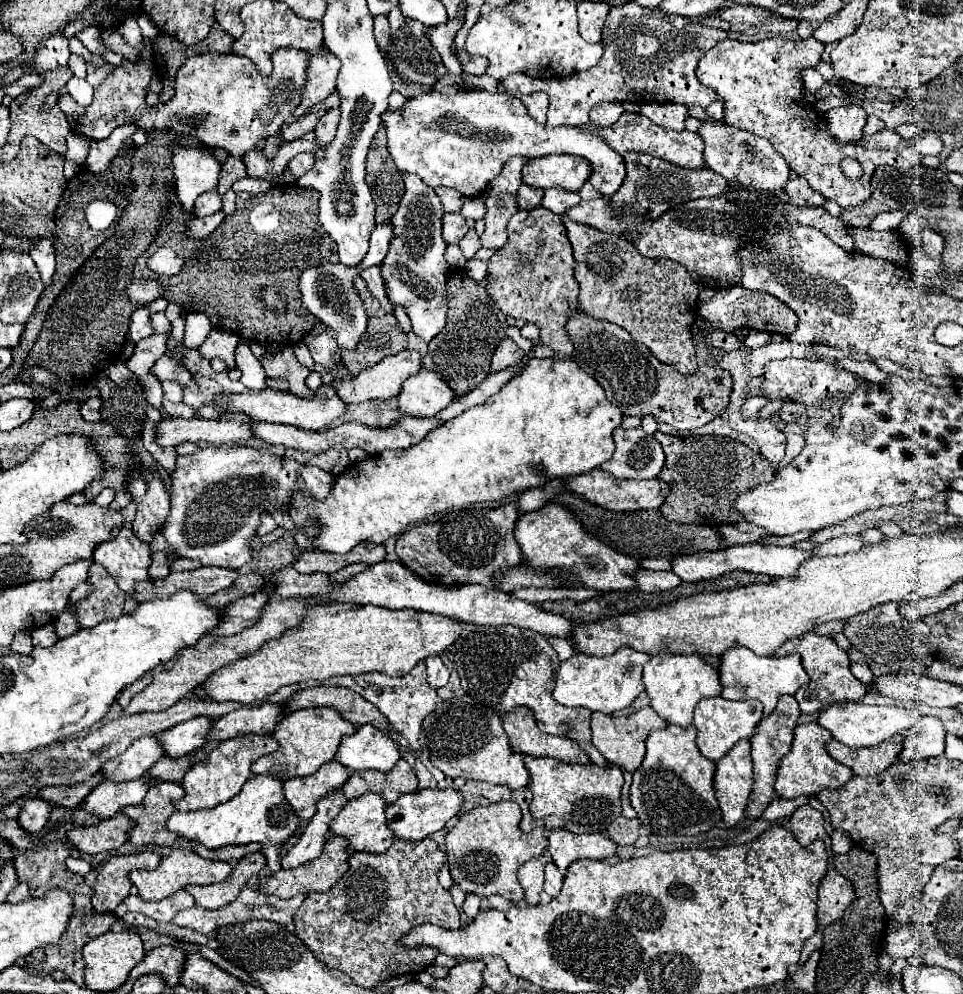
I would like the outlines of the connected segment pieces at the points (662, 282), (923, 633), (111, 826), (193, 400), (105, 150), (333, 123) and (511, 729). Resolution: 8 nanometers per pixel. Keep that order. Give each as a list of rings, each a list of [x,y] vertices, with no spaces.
[[[563,218],[567,236],[573,246],[575,256],[575,278],[579,282],[579,308],[597,320],[609,320],[623,330],[627,330],[637,342],[645,344],[653,356],[661,362],[669,362],[681,374],[693,374],[697,370],[695,348],[691,342],[691,324],[697,316],[697,284],[691,280],[687,270],[677,262],[659,258],[645,258],[637,252],[637,248],[621,236],[601,232],[587,224],[577,224],[569,218]]]
[[[887,602],[885,606],[875,606],[873,610],[865,614],[857,614],[855,618],[845,622],[845,636],[851,640],[851,644],[861,650],[865,656],[869,656],[877,664],[889,664],[895,670],[913,670],[919,672],[925,666],[925,660],[921,658],[923,648],[927,644],[929,636],[929,626],[923,620],[911,622],[905,620],[899,614],[899,604],[897,602]]]
[[[115,814],[109,820],[101,820],[95,826],[89,828],[73,828],[67,832],[67,838],[75,844],[75,848],[83,854],[99,854],[99,852],[109,852],[117,850],[127,842],[129,830],[135,826],[131,818],[125,814]]]
[[[201,372],[193,374],[193,384],[195,384],[193,388],[181,386],[181,388],[183,388],[183,402],[185,402],[187,406],[191,406],[193,410],[199,408],[199,406],[205,406],[205,404],[215,402],[215,400],[223,394],[221,386],[219,386],[215,380],[203,376]]]
[[[135,124],[123,125],[117,127],[107,139],[92,140],[84,163],[84,166],[87,166],[85,169],[95,176],[100,175],[118,155],[125,139],[131,137],[136,131]]]
[[[331,108],[325,112],[325,116],[319,120],[315,128],[315,138],[317,138],[317,152],[315,158],[323,158],[327,144],[335,138],[339,126],[339,108]]]
[[[517,706],[517,710],[501,716],[513,752],[531,756],[549,756],[563,762],[589,762],[589,756],[579,748],[577,742],[565,736],[551,736],[539,730],[535,716],[529,708]]]

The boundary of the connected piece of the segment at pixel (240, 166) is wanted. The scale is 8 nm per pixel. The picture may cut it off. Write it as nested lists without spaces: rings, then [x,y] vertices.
[[[229,156],[221,168],[221,174],[219,174],[219,186],[217,186],[217,192],[219,194],[225,194],[235,180],[239,178],[245,178],[245,164],[241,158],[235,158],[235,156]]]

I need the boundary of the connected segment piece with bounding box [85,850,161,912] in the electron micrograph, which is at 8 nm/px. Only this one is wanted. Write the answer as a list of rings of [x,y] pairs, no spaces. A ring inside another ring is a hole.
[[[143,850],[129,856],[109,856],[105,864],[95,866],[85,882],[93,888],[93,908],[97,912],[113,912],[125,896],[129,896],[131,880],[129,872],[133,868],[157,868],[161,856],[153,850]]]

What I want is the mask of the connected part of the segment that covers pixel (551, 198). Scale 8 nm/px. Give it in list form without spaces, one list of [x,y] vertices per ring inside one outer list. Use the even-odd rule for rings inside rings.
[[[547,188],[541,204],[547,210],[551,210],[553,214],[563,214],[565,210],[577,206],[579,202],[581,202],[579,192],[569,192],[569,190],[561,190],[561,188]]]

